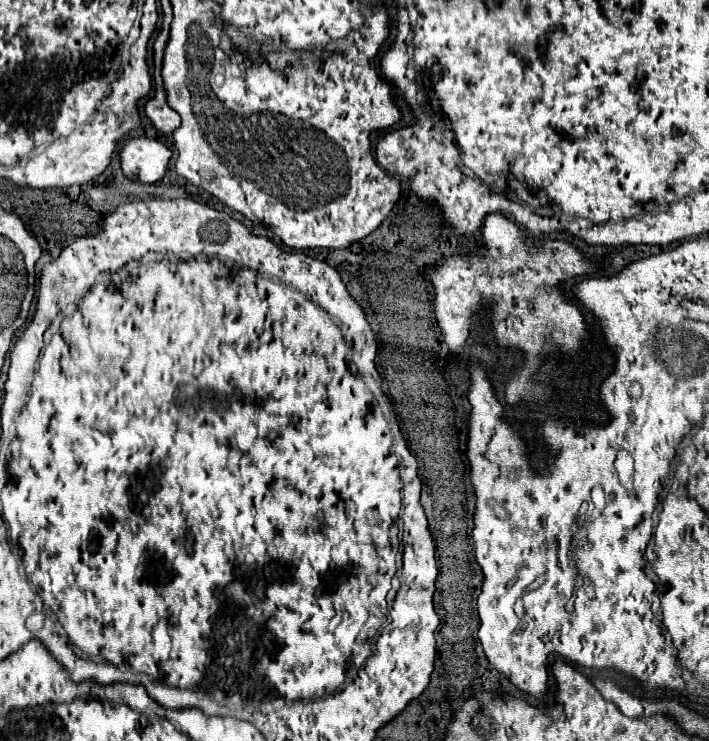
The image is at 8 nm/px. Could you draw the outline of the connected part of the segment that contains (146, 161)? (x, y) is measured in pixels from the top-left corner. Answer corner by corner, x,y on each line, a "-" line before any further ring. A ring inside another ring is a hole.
139,136
127,142
121,150
121,168
127,178
153,184
167,174
173,152
151,138

